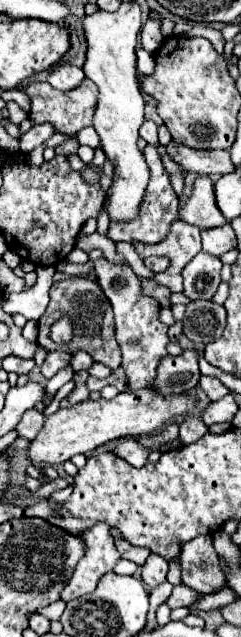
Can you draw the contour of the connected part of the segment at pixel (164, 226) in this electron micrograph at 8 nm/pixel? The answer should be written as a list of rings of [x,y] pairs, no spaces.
[[[147,146],[143,150],[143,156],[149,164],[149,170],[151,170],[151,178],[149,178],[149,184],[147,184],[147,190],[145,190],[145,196],[141,200],[141,208],[139,208],[139,214],[137,218],[129,220],[129,222],[111,222],[109,224],[109,238],[111,240],[125,240],[125,242],[133,242],[133,240],[139,240],[139,242],[145,242],[145,244],[157,244],[161,240],[167,238],[169,230],[171,230],[171,224],[177,220],[179,216],[179,198],[171,186],[171,180],[169,180],[169,174],[163,166],[163,160],[157,152],[155,146]]]

